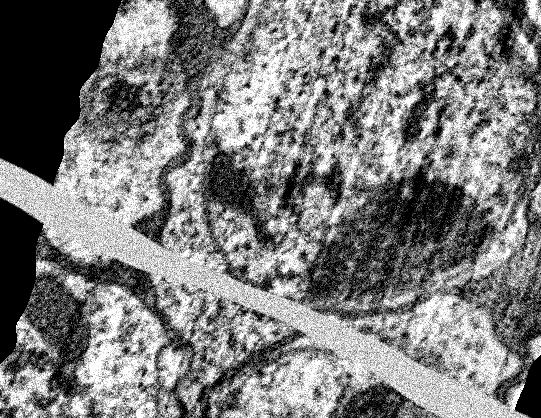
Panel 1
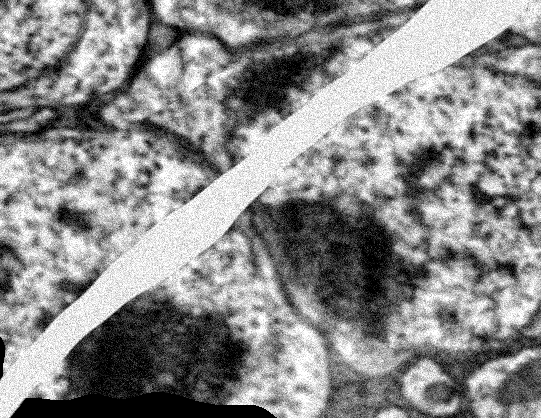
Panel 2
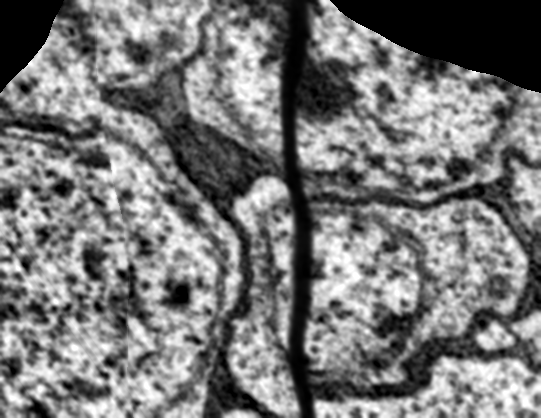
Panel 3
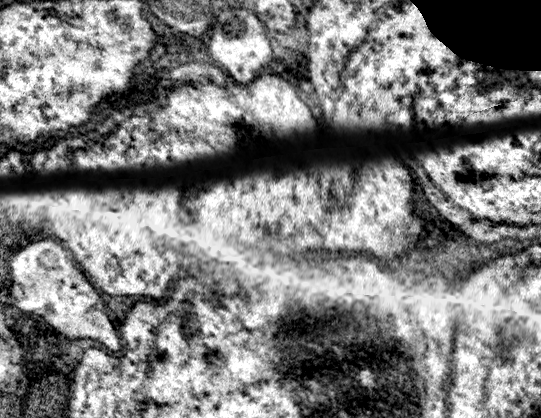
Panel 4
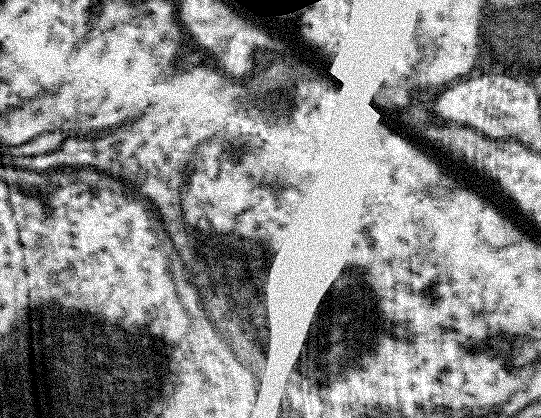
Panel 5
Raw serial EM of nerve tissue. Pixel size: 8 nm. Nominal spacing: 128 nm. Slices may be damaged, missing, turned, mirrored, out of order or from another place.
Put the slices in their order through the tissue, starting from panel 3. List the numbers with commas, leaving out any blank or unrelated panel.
3, 4, 2, 5, 1

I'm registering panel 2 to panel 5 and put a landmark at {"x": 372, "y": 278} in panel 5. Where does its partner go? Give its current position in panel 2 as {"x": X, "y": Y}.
{"x": 378, "y": 218}

